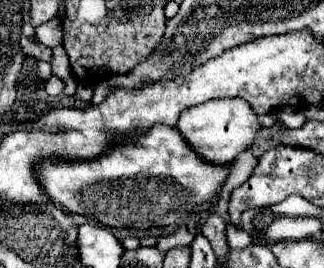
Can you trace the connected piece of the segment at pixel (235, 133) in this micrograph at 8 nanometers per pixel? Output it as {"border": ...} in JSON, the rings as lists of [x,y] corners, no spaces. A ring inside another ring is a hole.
{"border":[[[229,97],[229,99],[205,101],[201,105],[185,109],[185,113],[181,113],[177,129],[207,161],[231,163],[241,151],[249,149],[255,143],[257,135],[263,131],[263,125],[247,101],[243,101],[241,97]]]}

